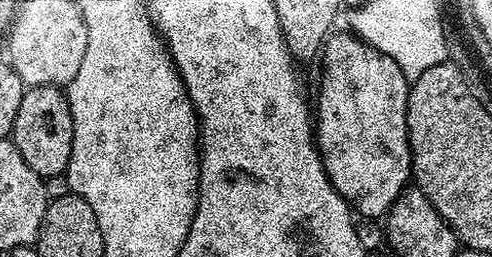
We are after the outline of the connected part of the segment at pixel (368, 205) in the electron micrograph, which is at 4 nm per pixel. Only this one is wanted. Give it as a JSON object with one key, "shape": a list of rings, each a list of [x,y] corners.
{"shape":[[[333,33],[324,40],[322,48],[324,76],[320,79],[320,92],[317,93],[316,99],[314,95],[314,103],[318,108],[318,146],[320,149],[320,156],[324,162],[324,168],[328,170],[328,176],[337,193],[348,202],[349,207],[352,208],[357,216],[365,215],[368,219],[376,219],[379,215],[380,218],[387,216],[387,213],[394,205],[396,198],[405,191],[412,179],[412,150],[408,144],[408,126],[406,125],[410,80],[402,73],[402,69],[398,69],[398,65],[394,65],[394,61],[390,61],[390,57],[386,57],[386,53],[374,49],[355,33],[347,34],[348,35],[339,35],[339,33]]]}

